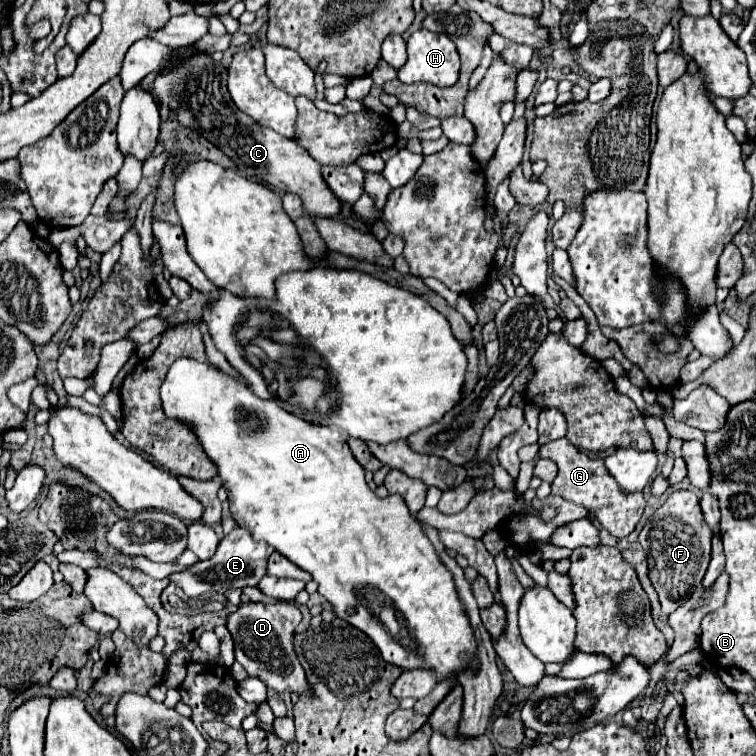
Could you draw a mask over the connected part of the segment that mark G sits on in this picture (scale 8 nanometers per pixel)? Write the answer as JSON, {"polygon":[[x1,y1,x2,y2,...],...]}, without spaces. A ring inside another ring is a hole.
{"polygon":[[558,438,558,440,552,440,544,446,540,446,538,456,548,458,548,460,556,462,556,466,558,466,558,476,552,482,554,496,562,496,574,504,582,504,584,508,588,508,592,518,616,538,624,538,636,528,636,524,644,512,646,500,644,500,642,492,624,494,618,488,618,484,614,484,614,478,608,476,602,458,592,458,590,454,574,448,566,438]]}

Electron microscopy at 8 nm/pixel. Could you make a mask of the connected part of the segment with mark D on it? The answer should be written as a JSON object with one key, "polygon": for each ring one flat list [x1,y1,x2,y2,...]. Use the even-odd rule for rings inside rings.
{"polygon":[[242,602,234,614,230,614,226,628,230,630,234,638,234,648,236,648,236,662,244,666,244,670,250,676,264,678,266,686,276,690,276,692,290,692,298,696,312,696,308,678,304,674,304,668,300,666,294,646,292,646,292,636,296,626,300,624,302,614,296,606,290,602,284,604,260,604,260,602]]}

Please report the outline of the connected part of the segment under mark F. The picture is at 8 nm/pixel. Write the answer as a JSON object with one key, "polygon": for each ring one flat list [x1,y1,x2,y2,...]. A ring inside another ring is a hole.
{"polygon":[[676,490,654,512,652,522,646,522,640,532,640,546,648,556,648,570,654,590,658,592,662,612,672,614,692,586,698,586,710,562,712,532,702,518,698,496,694,490]]}

